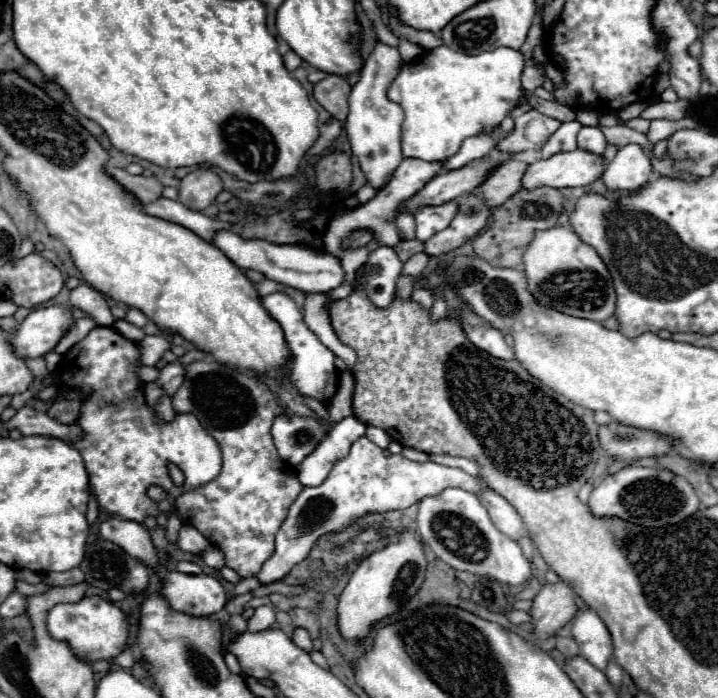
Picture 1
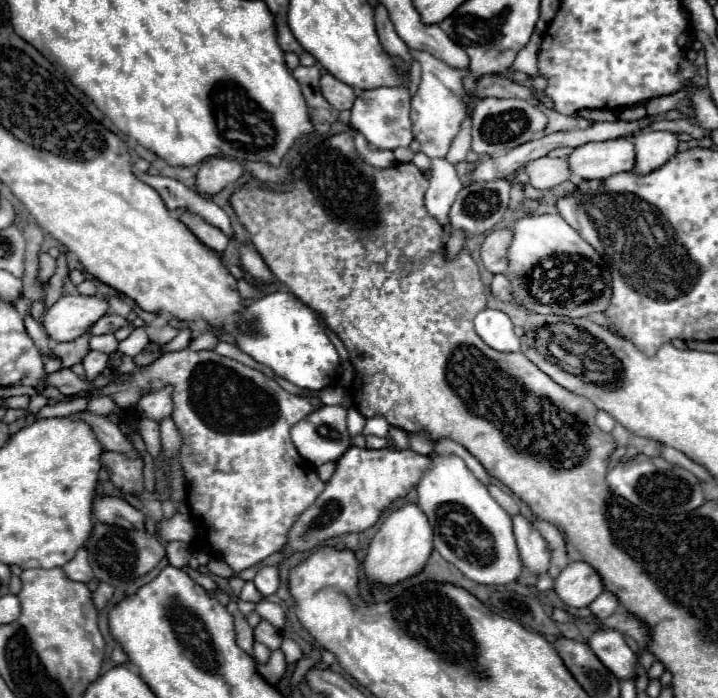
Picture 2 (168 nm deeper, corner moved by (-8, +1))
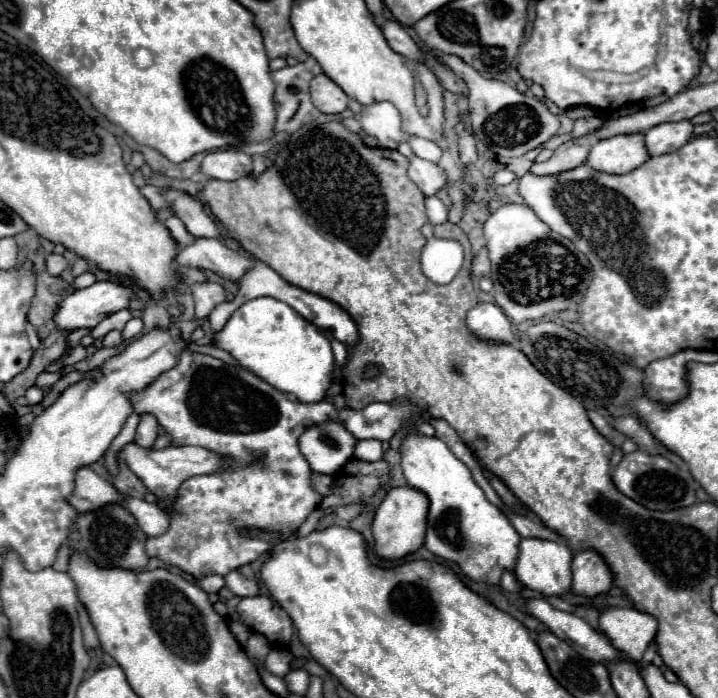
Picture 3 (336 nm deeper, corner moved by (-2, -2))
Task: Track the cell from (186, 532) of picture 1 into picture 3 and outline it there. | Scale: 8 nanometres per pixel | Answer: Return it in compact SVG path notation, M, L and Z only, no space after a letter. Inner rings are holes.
M124 497L124 503L148 537L158 537L160 533L164 533L164 529L168 529L168 513L164 513L164 509L160 509L158 505L146 503L136 497Z

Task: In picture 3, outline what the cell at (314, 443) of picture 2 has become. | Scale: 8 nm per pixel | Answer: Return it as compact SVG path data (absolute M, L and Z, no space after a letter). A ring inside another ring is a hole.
M324 421L308 427L298 445L314 473L332 475L352 459L356 439L336 421Z

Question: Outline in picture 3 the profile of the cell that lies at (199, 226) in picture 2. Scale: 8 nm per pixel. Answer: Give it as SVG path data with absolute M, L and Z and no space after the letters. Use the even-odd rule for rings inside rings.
M200 237L180 249L180 253L176 257L176 265L194 267L194 269L208 269L224 279L238 281L250 263L246 257L228 249L218 239Z

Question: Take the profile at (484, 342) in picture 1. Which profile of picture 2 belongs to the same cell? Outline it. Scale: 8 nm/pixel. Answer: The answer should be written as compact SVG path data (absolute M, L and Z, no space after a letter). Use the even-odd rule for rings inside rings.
M484 308L474 318L476 334L498 352L520 350L520 338L514 334L514 324L502 310Z

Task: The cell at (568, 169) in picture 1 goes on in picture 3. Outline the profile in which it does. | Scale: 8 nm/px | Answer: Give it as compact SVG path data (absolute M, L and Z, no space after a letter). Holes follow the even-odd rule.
M642 133L634 135L616 135L610 139L598 141L590 153L586 165L610 173L610 175L624 175L638 169L648 159Z

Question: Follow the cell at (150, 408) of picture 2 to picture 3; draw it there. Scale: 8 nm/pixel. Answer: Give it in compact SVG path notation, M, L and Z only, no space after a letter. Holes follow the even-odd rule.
M150 413L140 415L140 425L138 425L138 433L136 433L134 443L138 443L140 447L146 447L146 449L152 449L156 437L158 437L158 421L156 421L156 417L150 415Z

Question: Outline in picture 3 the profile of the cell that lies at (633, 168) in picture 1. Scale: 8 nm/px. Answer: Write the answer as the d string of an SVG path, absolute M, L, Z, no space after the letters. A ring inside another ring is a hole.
M678 121L678 123L662 123L644 133L644 145L650 157L672 153L688 143L692 137L692 123Z

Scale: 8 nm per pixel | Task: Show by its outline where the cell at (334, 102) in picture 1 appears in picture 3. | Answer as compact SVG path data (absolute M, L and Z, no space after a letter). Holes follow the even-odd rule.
M324 73L312 79L310 93L312 93L312 103L322 113L342 113L348 107L348 95Z

